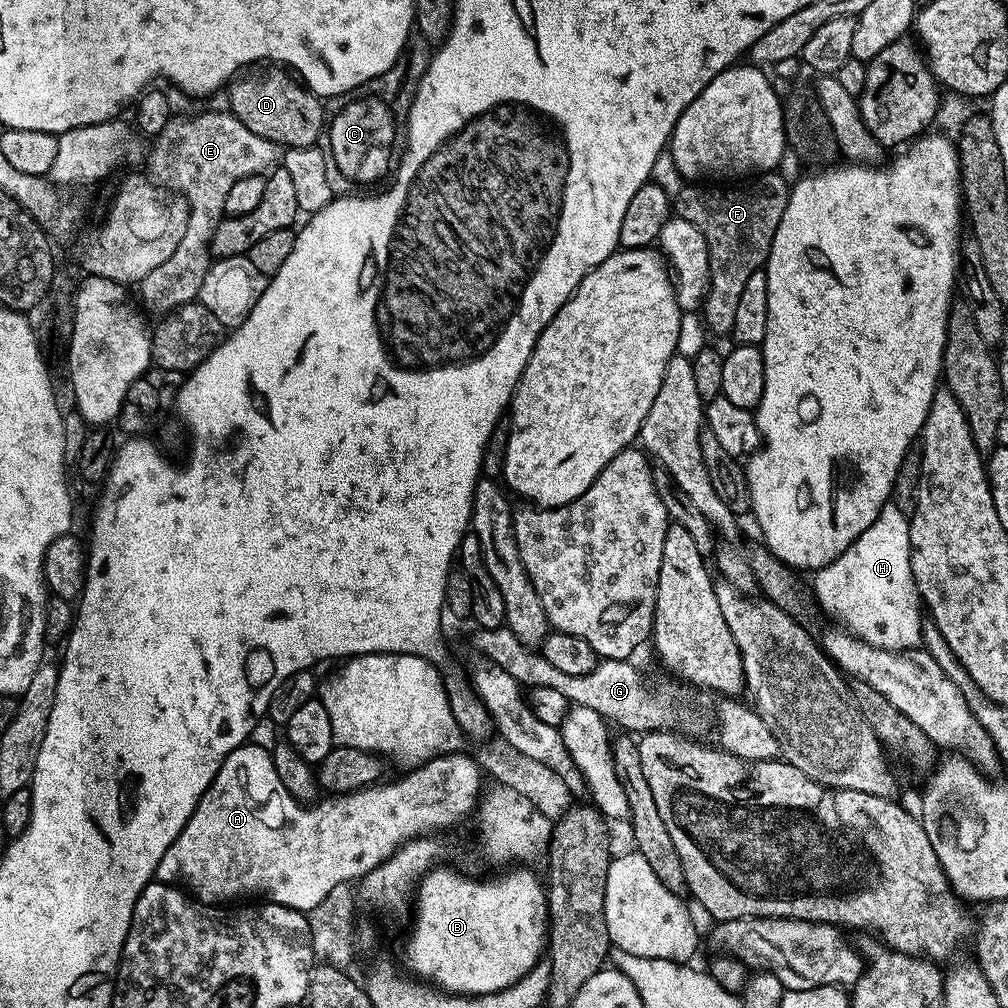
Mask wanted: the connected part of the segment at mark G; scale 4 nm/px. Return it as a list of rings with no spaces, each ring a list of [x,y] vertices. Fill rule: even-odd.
[[[507,626],[498,628],[480,628],[472,644],[480,651],[479,655],[485,660],[492,660],[506,674],[510,674],[525,689],[550,686],[550,690],[558,690],[566,694],[566,698],[578,708],[589,708],[603,716],[605,721],[613,725],[621,724],[623,731],[628,734],[643,734],[657,730],[672,730],[677,726],[676,720],[681,724],[683,731],[688,734],[696,734],[699,728],[704,728],[708,720],[699,716],[694,709],[688,708],[683,712],[676,705],[676,700],[668,692],[655,692],[644,681],[644,676],[632,665],[631,659],[605,660],[601,659],[596,668],[583,676],[582,674],[565,674],[564,671],[550,666],[546,658],[539,651],[530,650],[514,638],[514,634]]]

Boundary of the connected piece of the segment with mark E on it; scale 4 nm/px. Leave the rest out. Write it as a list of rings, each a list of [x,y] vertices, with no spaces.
[[[223,111],[200,112],[197,116],[173,115],[172,119],[166,122],[163,130],[151,141],[152,149],[149,152],[147,149],[146,152],[147,175],[157,185],[183,196],[185,202],[188,203],[186,232],[182,234],[174,254],[170,254],[170,258],[166,258],[166,262],[162,262],[158,270],[150,270],[150,274],[146,274],[146,278],[142,278],[138,285],[138,291],[145,306],[150,311],[158,313],[158,316],[170,313],[184,304],[193,303],[199,297],[202,278],[206,278],[208,266],[214,259],[210,245],[214,230],[220,225],[225,215],[224,203],[227,194],[236,182],[248,175],[267,173],[278,160],[278,146],[274,142],[254,134],[254,130],[246,130],[246,126],[242,126],[242,122],[238,122],[238,118],[232,115],[231,111]]]

